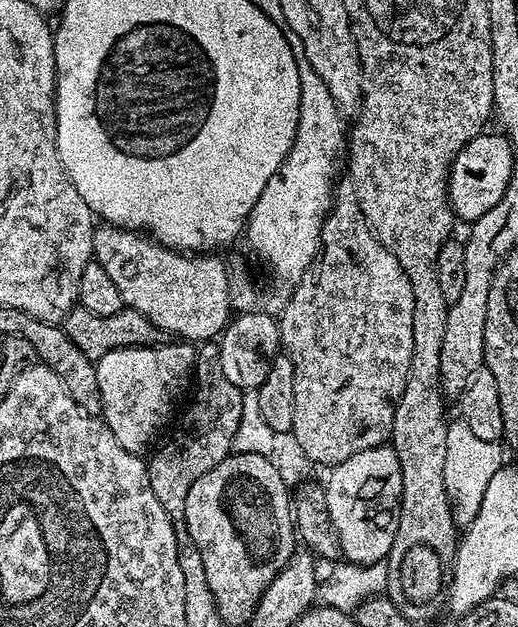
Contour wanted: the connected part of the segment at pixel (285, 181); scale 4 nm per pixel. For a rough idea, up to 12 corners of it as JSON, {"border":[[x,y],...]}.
{"border":[[300,77],[288,157],[244,240],[278,279],[318,256],[348,135],[328,85]]}

